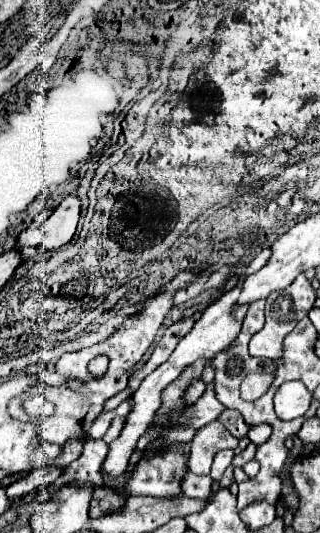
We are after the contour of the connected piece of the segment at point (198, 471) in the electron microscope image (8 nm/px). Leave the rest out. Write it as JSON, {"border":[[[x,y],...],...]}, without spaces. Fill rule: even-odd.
{"border":[[[211,421],[191,441],[191,455],[189,455],[189,471],[195,475],[209,475],[213,459],[221,449],[237,447],[237,439],[219,423]]]}

